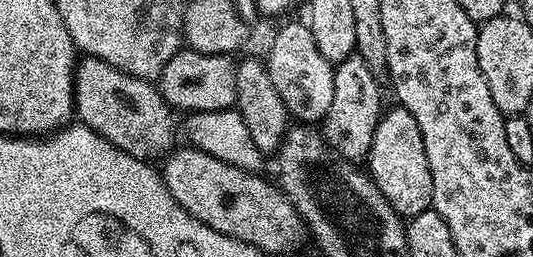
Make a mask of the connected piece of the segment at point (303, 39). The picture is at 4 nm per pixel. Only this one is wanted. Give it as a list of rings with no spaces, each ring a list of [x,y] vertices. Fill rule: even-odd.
[[[304,21],[289,22],[277,30],[273,43],[269,46],[267,69],[279,100],[289,109],[290,115],[301,124],[320,123],[331,108],[331,99],[335,97],[335,66],[325,59],[323,52],[315,48],[315,36]]]

